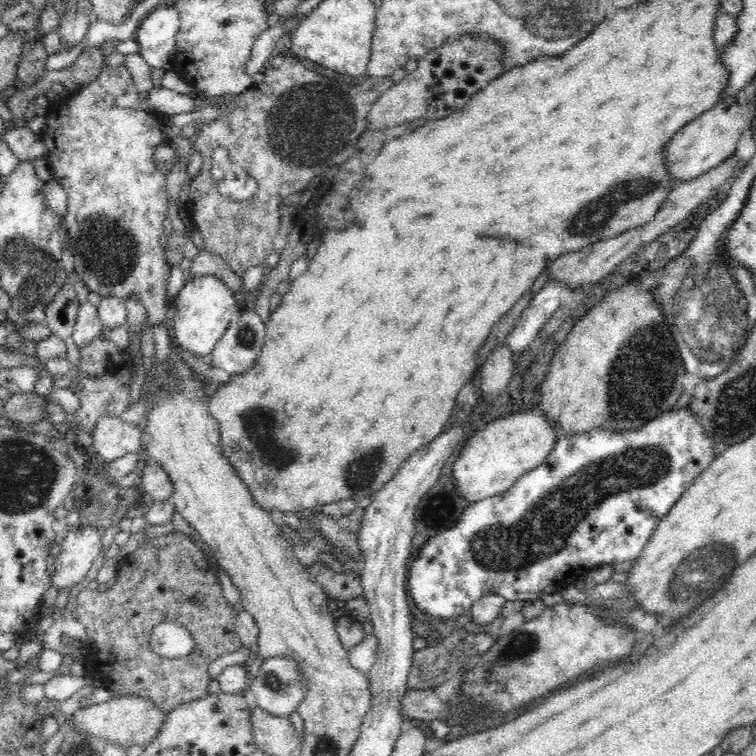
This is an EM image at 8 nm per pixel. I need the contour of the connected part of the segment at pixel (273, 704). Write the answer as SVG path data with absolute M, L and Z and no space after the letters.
M286 655L263 659L257 676L250 681L248 688L251 688L257 705L276 717L288 717L296 712L306 694L306 683L300 679L298 663Z

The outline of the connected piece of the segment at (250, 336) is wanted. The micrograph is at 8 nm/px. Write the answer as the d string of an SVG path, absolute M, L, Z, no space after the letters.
M251 305L239 312L229 324L228 330L212 350L212 364L224 370L228 376L239 375L247 371L261 353L265 344L265 324L262 317Z

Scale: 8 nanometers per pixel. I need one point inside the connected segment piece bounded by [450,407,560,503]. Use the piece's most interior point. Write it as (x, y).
(493, 459)

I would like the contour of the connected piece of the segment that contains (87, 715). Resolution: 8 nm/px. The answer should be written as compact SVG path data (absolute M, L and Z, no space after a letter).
M113 697L109 701L88 705L77 709L70 718L77 732L91 734L94 738L107 740L110 745L120 747L146 746L159 733L168 712L159 709L159 706L147 698Z

